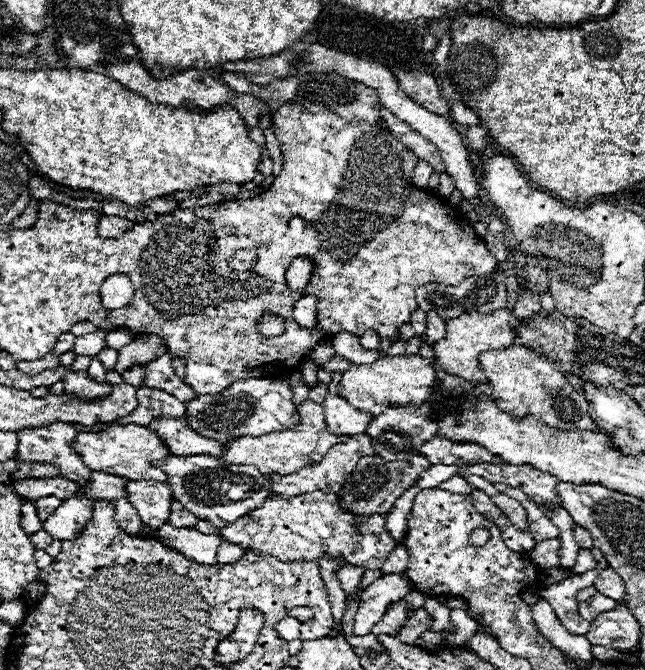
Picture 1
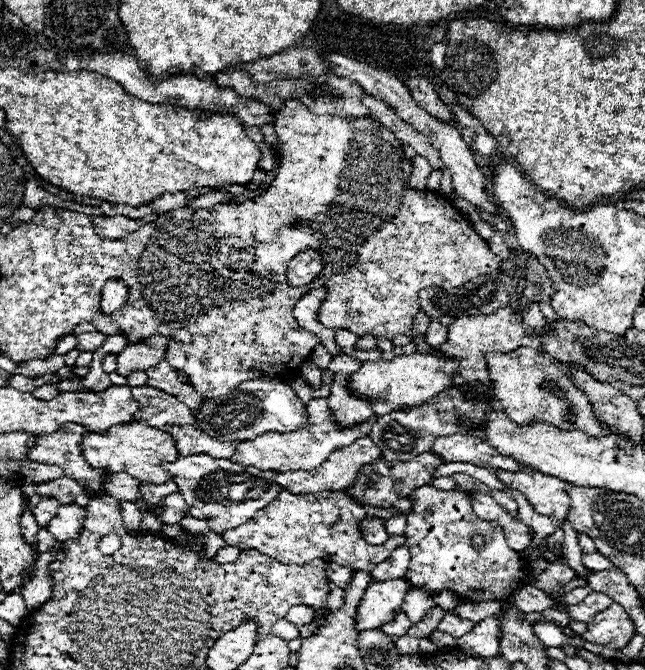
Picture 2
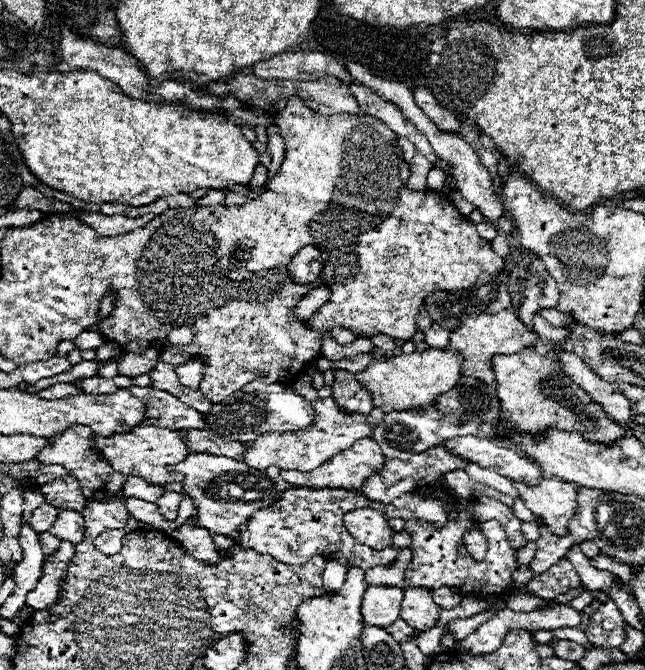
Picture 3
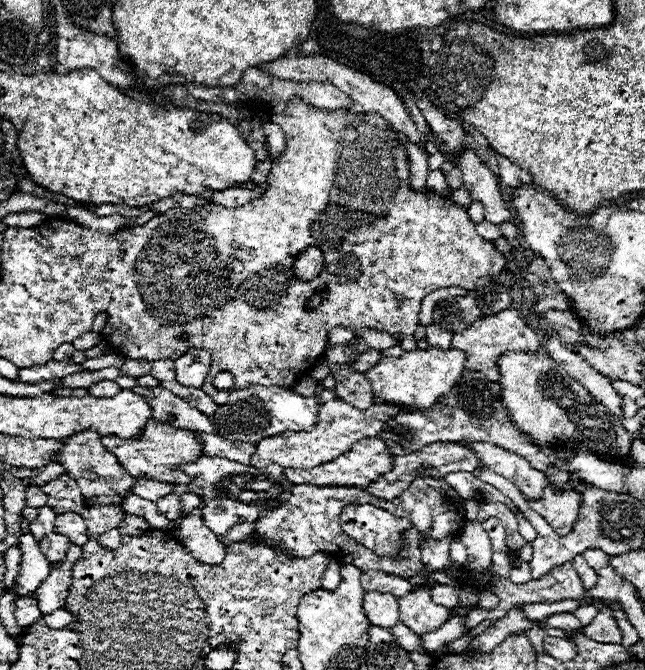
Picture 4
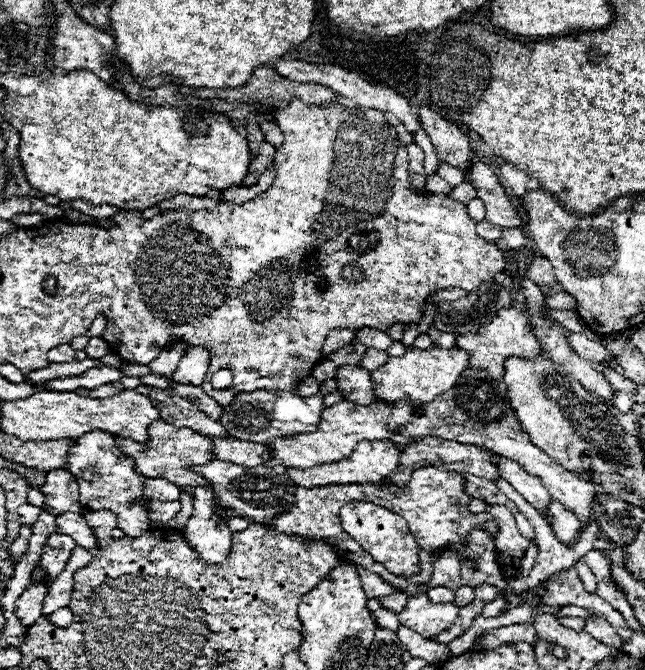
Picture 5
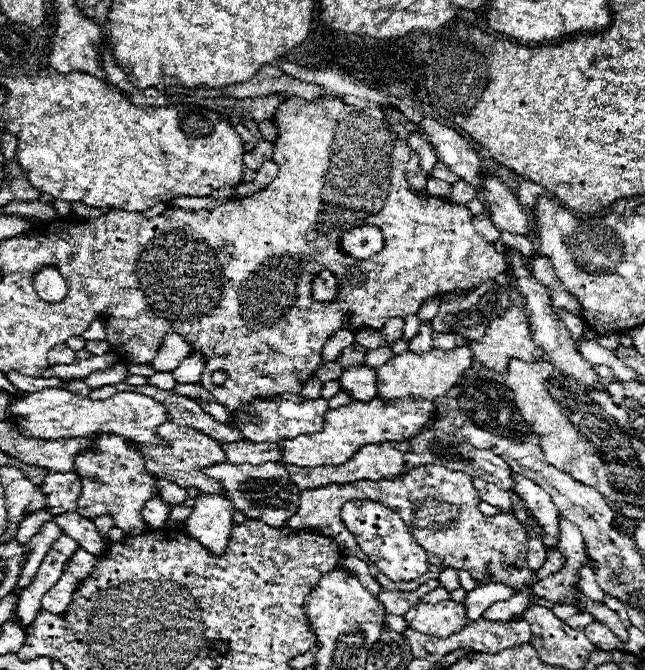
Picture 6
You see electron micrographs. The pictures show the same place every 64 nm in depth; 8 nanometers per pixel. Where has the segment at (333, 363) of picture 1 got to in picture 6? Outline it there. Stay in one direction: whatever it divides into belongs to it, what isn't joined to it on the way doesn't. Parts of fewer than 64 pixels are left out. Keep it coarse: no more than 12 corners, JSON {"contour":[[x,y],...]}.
{"contour":[[388,346],[368,350],[364,366],[378,370],[394,358]]}

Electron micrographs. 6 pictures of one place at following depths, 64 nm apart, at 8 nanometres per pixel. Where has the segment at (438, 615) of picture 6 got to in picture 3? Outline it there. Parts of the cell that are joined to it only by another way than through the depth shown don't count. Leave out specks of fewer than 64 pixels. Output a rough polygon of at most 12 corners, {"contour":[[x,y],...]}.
{"contour":[[407,588],[400,608],[414,630],[434,626],[438,604],[427,588]]}

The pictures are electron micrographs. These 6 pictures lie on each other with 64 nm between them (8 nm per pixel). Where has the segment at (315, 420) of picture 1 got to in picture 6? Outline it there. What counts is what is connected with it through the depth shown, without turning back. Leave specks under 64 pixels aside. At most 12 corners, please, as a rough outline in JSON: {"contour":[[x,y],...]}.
{"contour":[[430,400],[350,402],[322,432],[280,440],[280,464],[344,464],[360,446],[418,436]]}

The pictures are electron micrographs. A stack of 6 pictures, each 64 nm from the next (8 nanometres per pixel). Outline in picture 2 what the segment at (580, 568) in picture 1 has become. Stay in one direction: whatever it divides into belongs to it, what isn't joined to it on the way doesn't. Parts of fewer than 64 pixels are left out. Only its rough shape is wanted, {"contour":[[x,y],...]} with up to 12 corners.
{"contour":[[584,554],[582,562],[590,570],[612,568],[600,554]]}

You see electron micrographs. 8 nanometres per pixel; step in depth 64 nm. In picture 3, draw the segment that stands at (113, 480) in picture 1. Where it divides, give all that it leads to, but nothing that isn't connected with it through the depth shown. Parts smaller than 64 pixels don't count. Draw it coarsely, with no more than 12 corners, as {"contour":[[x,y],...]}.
{"contour":[[128,476],[120,496],[154,498],[160,486]]}

